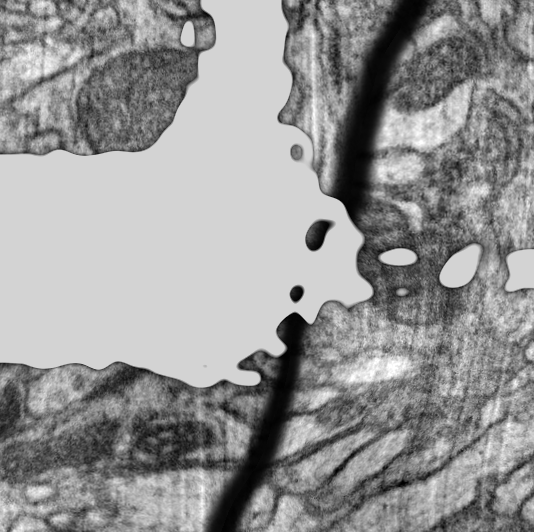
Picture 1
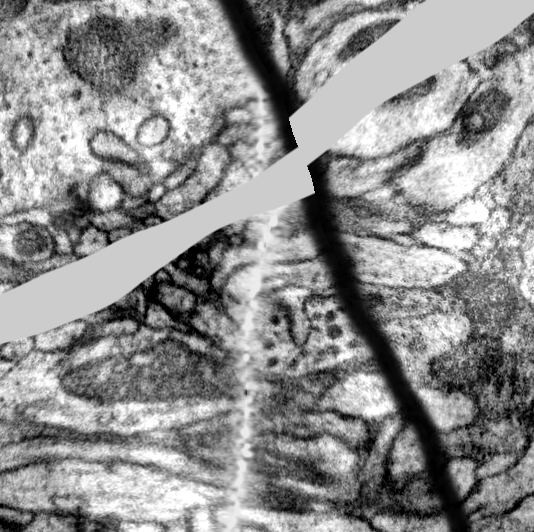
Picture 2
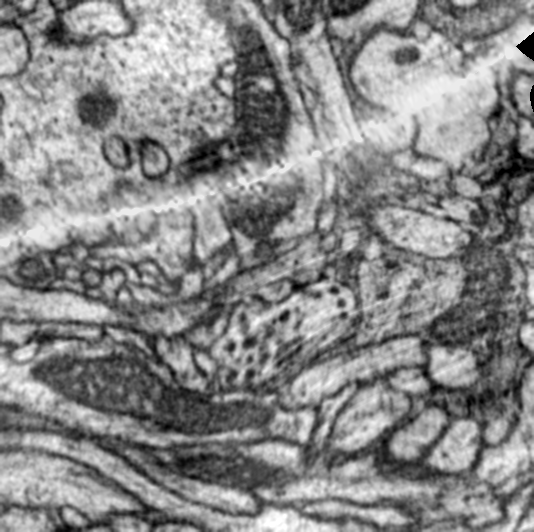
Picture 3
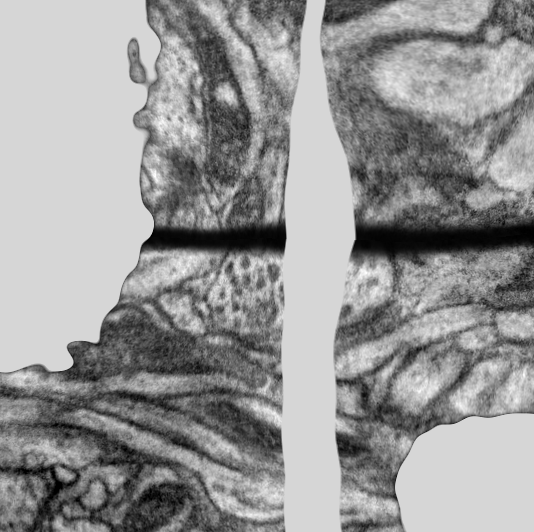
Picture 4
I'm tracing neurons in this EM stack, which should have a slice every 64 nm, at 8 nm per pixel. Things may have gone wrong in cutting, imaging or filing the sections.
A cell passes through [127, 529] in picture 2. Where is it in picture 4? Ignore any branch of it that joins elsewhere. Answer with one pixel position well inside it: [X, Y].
[96, 495]

